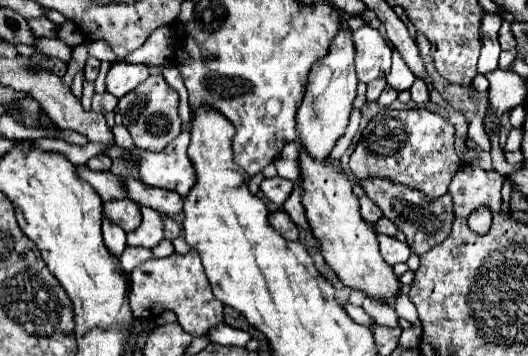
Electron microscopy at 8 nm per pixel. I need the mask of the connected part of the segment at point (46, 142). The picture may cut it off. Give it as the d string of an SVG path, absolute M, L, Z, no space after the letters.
M39 138L39 140L31 140L37 148L41 150L49 150L49 152L59 152L63 154L71 164L87 164L89 158L101 154L105 150L105 146L101 144L87 144L87 146L75 146L75 144L69 144L65 140L55 140L55 138Z

